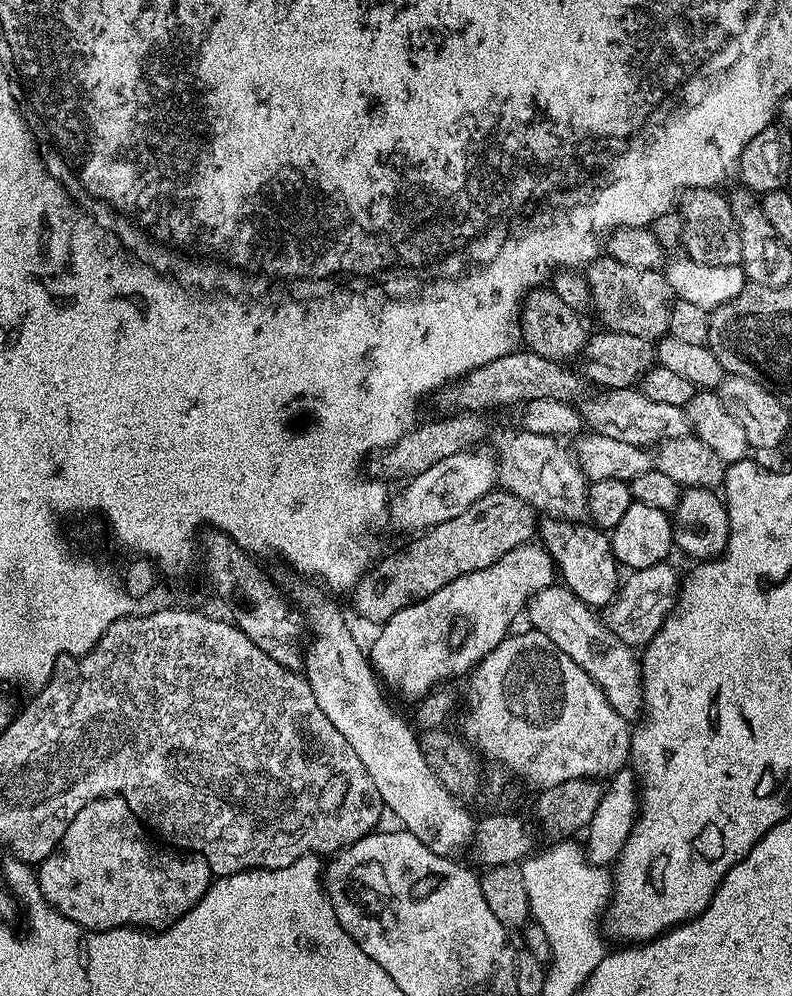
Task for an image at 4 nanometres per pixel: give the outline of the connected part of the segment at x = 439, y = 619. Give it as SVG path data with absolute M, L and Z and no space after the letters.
M536 542L519 544L510 550L510 554L502 554L498 562L471 572L466 578L468 593L464 596L464 604L472 612L481 611L480 616L460 616L456 620L456 628L447 632L444 629L444 603L449 593L442 591L417 600L385 620L377 631L381 632L372 644L372 652L370 650L370 661L376 676L411 702L419 701L421 696L433 691L438 682L448 682L451 676L460 676L463 672L471 673L480 659L490 654L496 643L504 639L509 631L508 623L519 612L521 615L532 595L549 588L557 580L558 569L547 548Z

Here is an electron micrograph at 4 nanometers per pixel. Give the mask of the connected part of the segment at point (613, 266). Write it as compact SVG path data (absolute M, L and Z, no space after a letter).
M601 255L586 268L591 307L604 315L605 329L634 334L638 338L656 342L669 335L674 293L667 275L655 268L635 268L618 262L613 256Z

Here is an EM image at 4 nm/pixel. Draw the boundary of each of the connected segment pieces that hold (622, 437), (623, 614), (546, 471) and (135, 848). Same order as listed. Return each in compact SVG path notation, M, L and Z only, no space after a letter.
M635 387L610 388L596 395L600 396L583 401L585 404L584 408L582 407L582 420L591 431L606 438L618 438L618 442L641 446L659 446L670 438L689 435L688 415L684 408L654 402L654 398L646 398L643 390L637 390Z
M671 563L655 564L649 568L638 568L631 573L632 576L621 583L611 604L603 609L602 619L604 625L626 646L633 650L643 649L658 634L664 624L665 618L671 614L672 608L680 595L681 577L671 568Z
M523 430L515 431L500 432L496 436L494 452L498 457L496 478L499 487L505 492L522 498L522 502L526 502L531 508L536 509L537 513L543 514L545 517L573 522L583 521L588 515L588 485L590 481L580 469L580 463L576 461L575 455L569 449L567 452L560 445L563 443L555 436L530 434Z
M122 797L98 798L74 814L70 826L66 826L66 834L62 834L60 845L39 864L38 879L42 894L63 916L92 932L129 926L141 930L166 928L191 910L202 898L202 894L206 894L214 873L203 856L185 854L168 846L159 848L155 842Z

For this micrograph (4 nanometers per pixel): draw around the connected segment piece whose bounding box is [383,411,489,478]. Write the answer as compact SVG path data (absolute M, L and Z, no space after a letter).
M461 412L448 414L433 424L421 423L419 426L407 432L398 442L394 442L383 453L385 477L404 476L411 478L430 470L434 462L442 462L442 458L450 458L459 452L473 449L480 439L488 432L488 416L483 412Z

